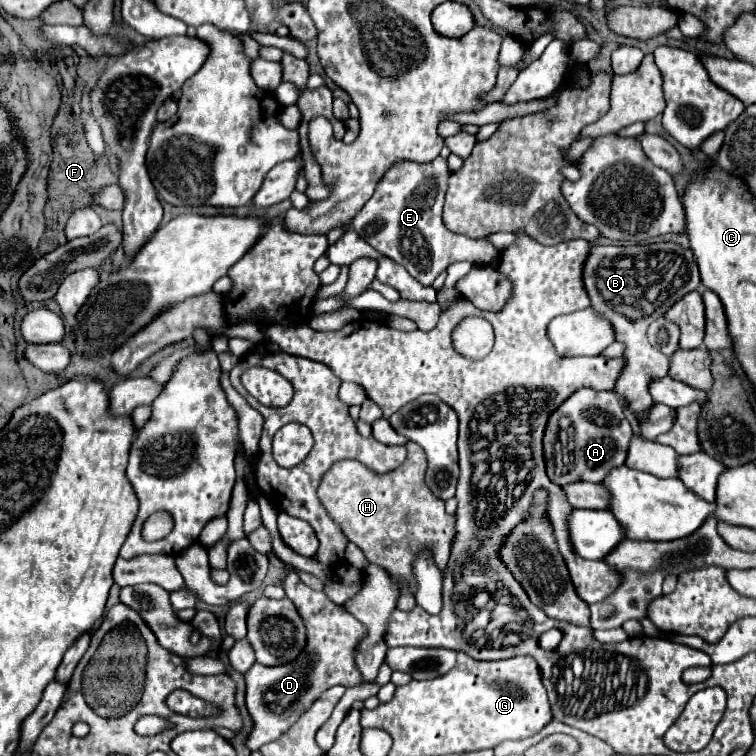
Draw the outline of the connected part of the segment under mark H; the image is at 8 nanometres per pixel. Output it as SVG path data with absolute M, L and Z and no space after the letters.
M412 441L406 445L406 449L408 449L406 461L396 471L390 471L388 475L376 475L374 471L368 471L358 461L334 463L328 469L328 473L324 475L318 495L320 495L320 501L324 503L324 507L328 509L328 513L336 519L336 523L340 523L346 537L364 551L366 559L370 563L380 565L394 579L398 589L400 589L400 581L406 581L410 593L414 595L416 593L416 579L412 573L412 561L416 559L416 555L420 551L424 551L424 549L432 551L436 567L444 573L448 567L450 549L452 549L452 543L456 537L456 517L448 515L444 511L444 501L438 499L436 495L432 495L432 491L428 489L428 485L424 481L426 469L428 469L424 449Z

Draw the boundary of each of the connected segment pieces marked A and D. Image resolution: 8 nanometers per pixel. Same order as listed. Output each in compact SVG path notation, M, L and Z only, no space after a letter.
M580 389L572 399L566 399L558 411L554 411L552 419L548 419L548 431L544 435L548 477L562 487L576 481L602 483L614 467L624 465L630 439L632 427L624 415L618 395Z
M296 571L288 573L284 581L284 591L286 597L296 605L306 625L306 645L298 659L290 663L278 667L254 663L246 671L246 705L254 719L254 731L250 733L246 743L250 751L260 749L264 743L276 741L282 733L286 733L288 727L294 725L306 709L310 709L310 705L320 697L322 691L334 685L354 687L364 683L364 677L356 667L354 653L358 643L366 637L366 627L342 605L336 605L324 593L304 585Z

